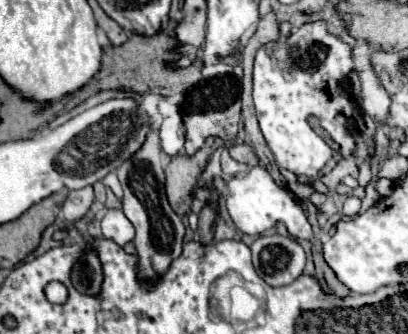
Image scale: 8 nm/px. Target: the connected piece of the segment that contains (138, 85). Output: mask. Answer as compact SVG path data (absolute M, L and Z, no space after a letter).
M172 27L168 29L160 29L156 35L152 37L144 37L144 35L128 35L128 41L122 45L110 45L104 47L102 53L102 69L98 71L98 75L94 75L94 79L90 83L86 83L84 87L80 87L80 93L98 93L104 89L126 89L126 91L134 91L140 95L146 93L154 93L154 95L174 95L174 93L182 93L188 87L196 85L200 79L200 61L186 67L186 69L172 69L166 67L164 59L176 59L176 55L172 53L176 41L172 35Z

